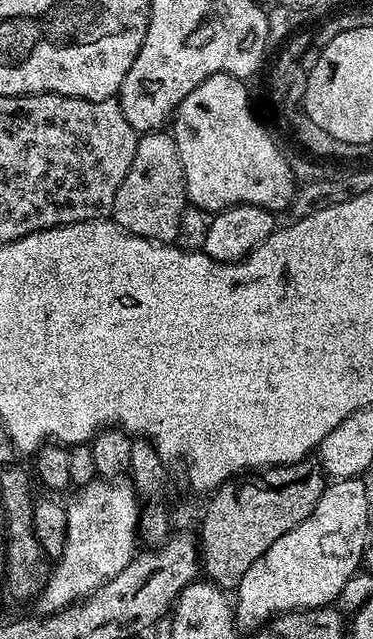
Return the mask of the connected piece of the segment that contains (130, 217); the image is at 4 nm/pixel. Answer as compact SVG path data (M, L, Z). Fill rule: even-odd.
M166 131L139 136L132 167L128 167L128 175L124 175L124 183L120 183L116 191L112 220L138 237L174 243L178 239L182 213L187 207L186 180L173 136Z

